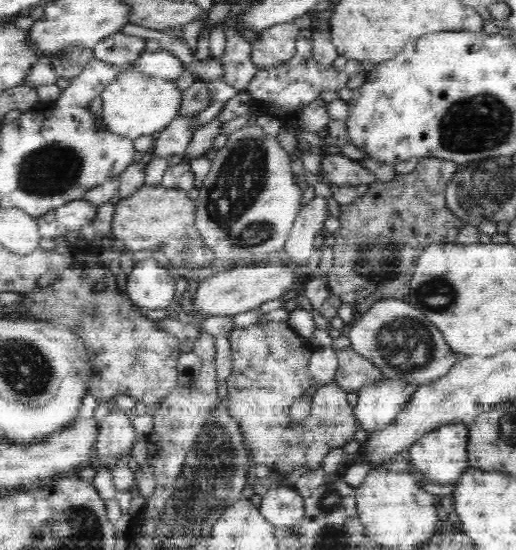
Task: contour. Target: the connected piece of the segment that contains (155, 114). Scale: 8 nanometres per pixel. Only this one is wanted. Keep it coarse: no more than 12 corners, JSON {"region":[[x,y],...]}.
{"region":[[130,67],[101,93],[104,124],[136,139],[178,117],[172,79]]}

